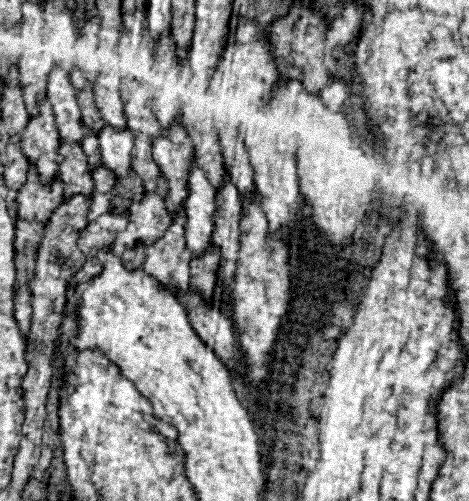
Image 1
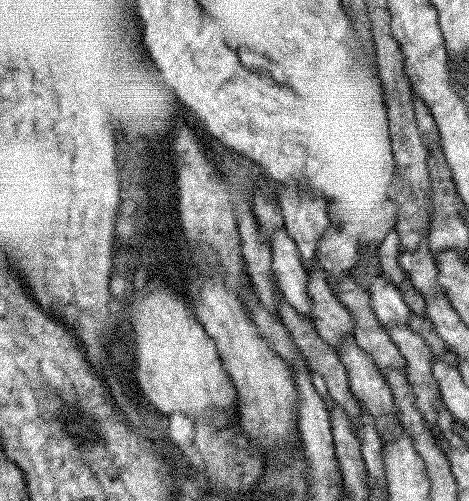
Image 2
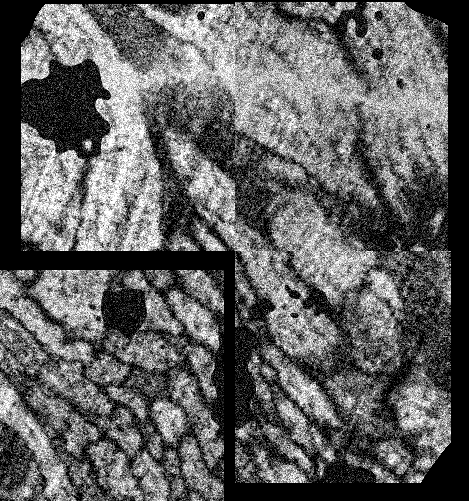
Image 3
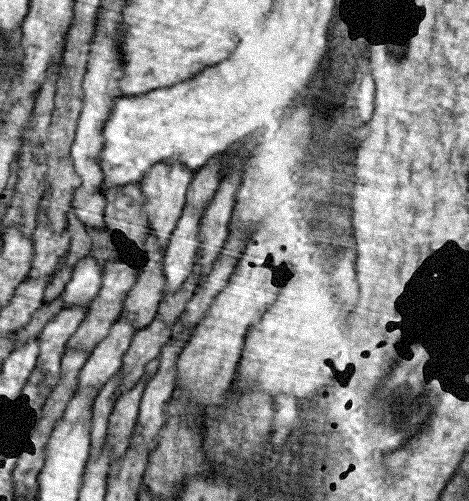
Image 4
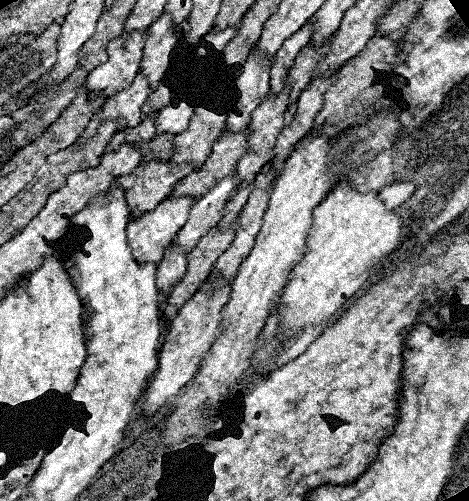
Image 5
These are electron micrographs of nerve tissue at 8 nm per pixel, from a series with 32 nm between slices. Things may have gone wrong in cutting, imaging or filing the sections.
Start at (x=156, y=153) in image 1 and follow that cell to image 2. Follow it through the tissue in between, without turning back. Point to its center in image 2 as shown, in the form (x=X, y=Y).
(x=332, y=320)

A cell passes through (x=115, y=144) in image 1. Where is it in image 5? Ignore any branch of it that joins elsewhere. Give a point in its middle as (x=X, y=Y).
(x=173, y=118)

